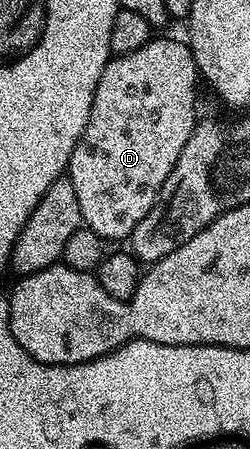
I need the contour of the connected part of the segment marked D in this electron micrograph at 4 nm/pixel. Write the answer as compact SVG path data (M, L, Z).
M155 36L148 43L144 43L144 47L140 47L140 51L128 51L128 55L111 56L110 61L104 67L104 75L100 75L100 83L96 83L96 95L92 99L92 111L88 115L84 135L80 135L70 156L68 176L72 187L76 187L76 199L80 203L80 215L85 228L96 231L96 235L100 235L107 242L125 242L129 238L130 232L136 227L136 223L140 223L140 219L144 219L144 215L148 215L148 211L152 211L152 207L160 195L160 187L164 187L164 179L168 179L168 175L172 175L172 167L176 167L176 159L180 159L180 151L184 151L184 143L188 143L194 130L196 124L194 108L198 105L198 85L200 86L200 74L189 44L185 40L173 41L170 37Z

